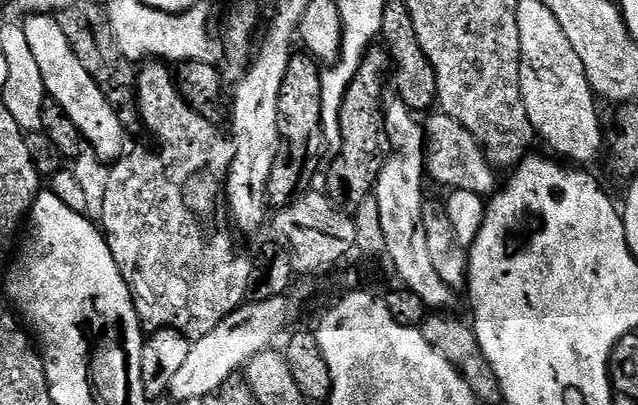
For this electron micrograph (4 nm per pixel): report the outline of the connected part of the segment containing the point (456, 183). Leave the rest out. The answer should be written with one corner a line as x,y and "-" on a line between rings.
434,111
424,121
425,130
425,172
432,182
450,185
454,189
463,189
469,193
490,195
499,188
500,177
495,166
491,165
482,150
482,145
456,119
441,111

